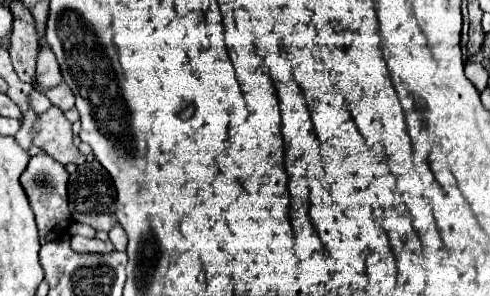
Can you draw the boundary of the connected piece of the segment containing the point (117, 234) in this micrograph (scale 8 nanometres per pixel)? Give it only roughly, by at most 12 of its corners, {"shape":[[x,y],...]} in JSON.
{"shape":[[122,225],[108,231],[110,241],[118,251],[126,251],[126,233]]}

